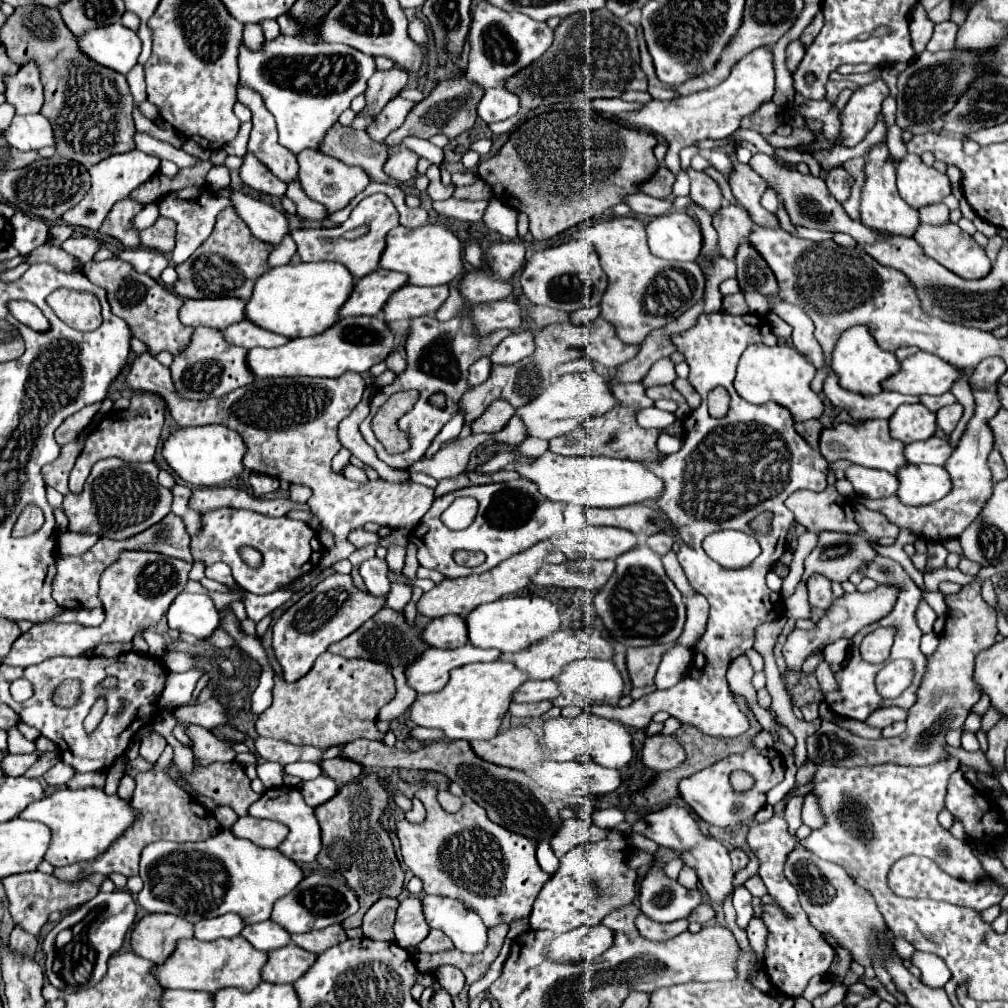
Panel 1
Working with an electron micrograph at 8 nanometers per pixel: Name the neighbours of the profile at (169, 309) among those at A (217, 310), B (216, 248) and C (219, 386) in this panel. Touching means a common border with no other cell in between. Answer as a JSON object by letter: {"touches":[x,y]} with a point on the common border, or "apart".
{"A":{"touches":[181,320]},"B":{"touches":[178,295]},"C":{"touches":[188,345]}}

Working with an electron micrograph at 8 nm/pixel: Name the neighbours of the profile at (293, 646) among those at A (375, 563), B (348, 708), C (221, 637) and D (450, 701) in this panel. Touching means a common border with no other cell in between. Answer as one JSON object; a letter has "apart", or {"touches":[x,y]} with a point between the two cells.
{"A":{"touches":[374,595]},"B":{"touches":[305,674]},"C":"apart","D":"apart"}

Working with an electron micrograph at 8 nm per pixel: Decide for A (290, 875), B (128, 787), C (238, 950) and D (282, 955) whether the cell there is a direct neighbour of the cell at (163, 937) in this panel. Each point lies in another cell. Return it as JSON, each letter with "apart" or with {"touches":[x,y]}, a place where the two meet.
{"A":{"touches":[174,914]},"B":"apart","C":{"touches":[174,949]},"D":"apart"}

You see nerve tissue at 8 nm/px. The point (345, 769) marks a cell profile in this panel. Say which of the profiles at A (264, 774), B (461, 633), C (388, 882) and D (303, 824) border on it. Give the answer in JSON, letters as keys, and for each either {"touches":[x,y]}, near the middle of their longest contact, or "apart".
{"A":"apart","B":"apart","C":{"touches":[352,780]},"D":"apart"}

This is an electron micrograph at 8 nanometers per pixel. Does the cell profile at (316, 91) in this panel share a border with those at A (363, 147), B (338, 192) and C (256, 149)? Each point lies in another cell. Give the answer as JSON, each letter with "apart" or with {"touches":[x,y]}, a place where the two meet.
{"A":{"touches":[325,135]},"B":{"touches":[306,149]},"C":{"touches":[271,115]}}

